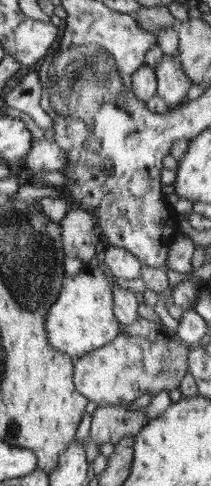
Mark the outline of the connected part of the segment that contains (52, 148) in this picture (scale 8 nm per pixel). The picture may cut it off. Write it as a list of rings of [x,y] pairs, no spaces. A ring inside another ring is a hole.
[[[42,138],[34,139],[30,152],[22,160],[26,171],[63,171],[67,157],[56,141]]]

